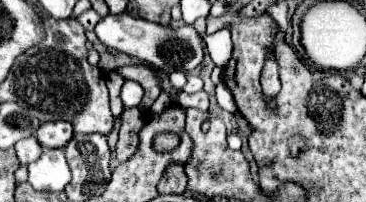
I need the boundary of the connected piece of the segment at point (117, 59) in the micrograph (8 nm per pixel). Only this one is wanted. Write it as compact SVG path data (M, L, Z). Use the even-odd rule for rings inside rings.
M86 32L86 38L88 38L88 40L92 42L92 46L100 52L100 62L98 62L98 68L100 68L100 70L108 72L110 68L120 68L120 66L126 66L126 64L130 64L130 62L138 64L138 60L134 60L132 56L126 56L126 54L122 54L122 52L114 52L114 50L106 48L102 42L96 40L94 32Z

